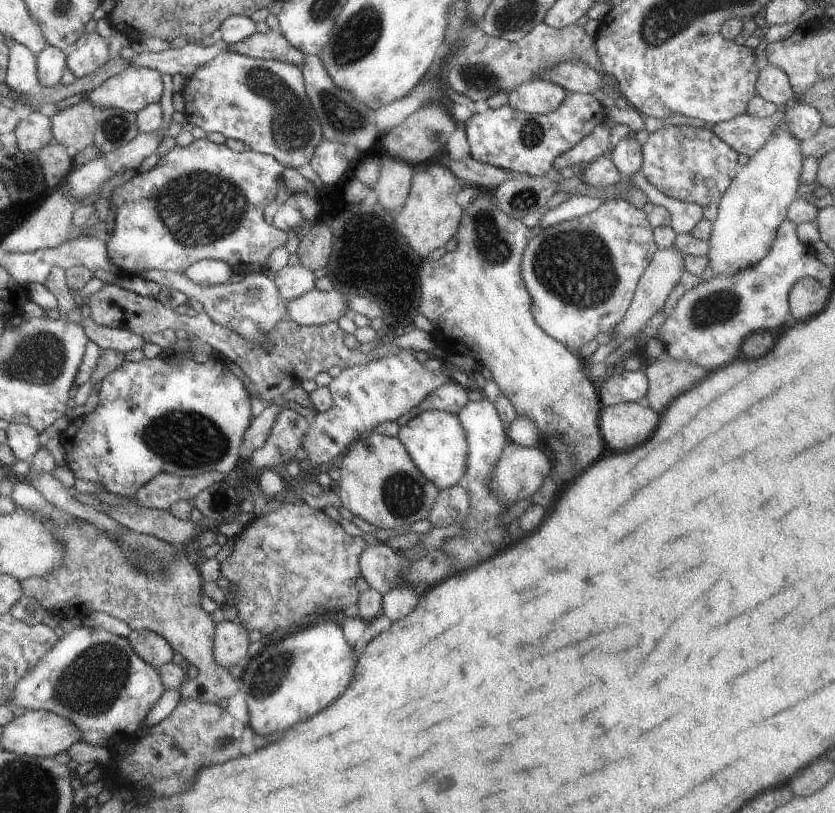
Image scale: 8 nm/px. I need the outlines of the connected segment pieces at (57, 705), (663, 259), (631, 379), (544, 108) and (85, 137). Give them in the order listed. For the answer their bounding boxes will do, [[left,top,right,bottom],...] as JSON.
[[2,623,164,748],[612,245,685,346],[598,369,649,407],[508,79,567,115],[51,99,100,151]]

